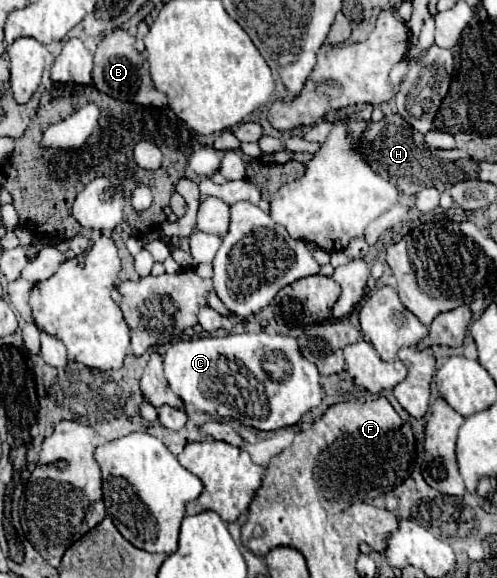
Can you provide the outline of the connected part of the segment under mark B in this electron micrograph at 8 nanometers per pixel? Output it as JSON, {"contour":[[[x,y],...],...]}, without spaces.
{"contour":[[[116,29],[114,33],[106,35],[96,53],[94,53],[94,71],[92,71],[92,81],[94,87],[98,87],[98,91],[120,99],[120,101],[132,101],[132,103],[140,103],[146,107],[166,107],[166,95],[160,93],[152,81],[150,81],[150,73],[148,73],[148,61],[144,59],[144,55],[140,55],[134,47],[134,37],[128,35],[124,29]]]}

